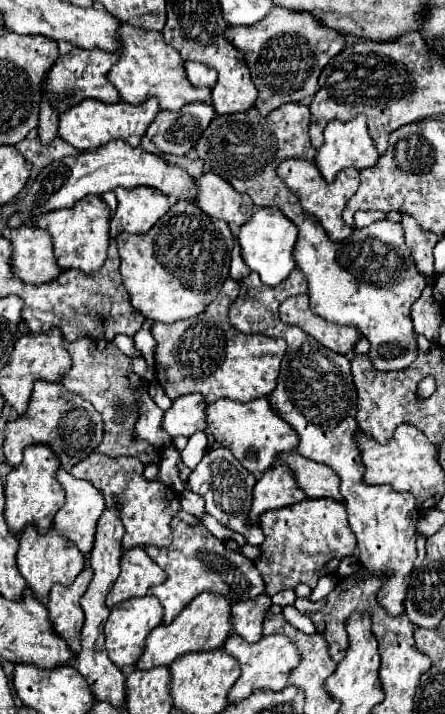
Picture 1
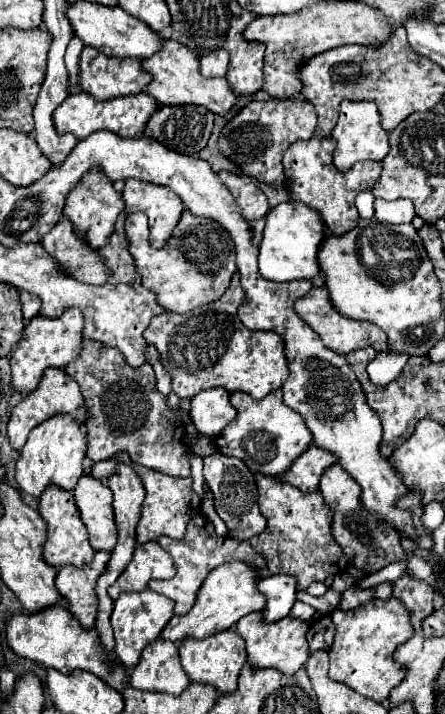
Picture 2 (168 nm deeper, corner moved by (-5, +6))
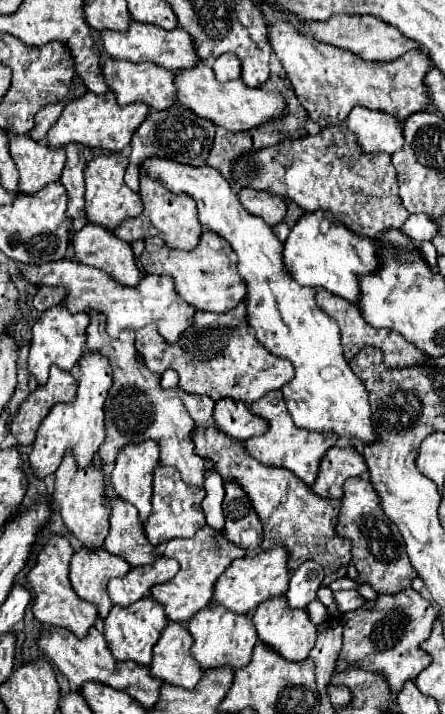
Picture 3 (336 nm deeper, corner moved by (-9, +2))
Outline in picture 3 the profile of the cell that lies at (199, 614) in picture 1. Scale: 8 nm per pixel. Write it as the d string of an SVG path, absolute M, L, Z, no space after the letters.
M273 547L269 551L259 553L257 557L243 557L233 561L217 579L211 601L215 605L223 605L233 613L247 615L249 611L253 613L263 601L271 597L281 597L289 583L289 575L291 573L285 567L285 551L281 551L281 547Z

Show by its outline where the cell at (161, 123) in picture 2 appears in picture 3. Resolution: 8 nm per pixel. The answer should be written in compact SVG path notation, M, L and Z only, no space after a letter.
M171 105L163 111L151 111L147 115L147 119L141 123L141 127L137 129L137 135L133 135L133 143L131 143L131 157L129 157L129 167L125 173L125 183L131 191L139 191L139 187L135 187L137 183L137 167L141 163L141 159L147 157L167 157L173 159L177 163L183 165L205 165L205 159L213 147L213 137L215 137L215 123L209 119L203 119L199 115L195 115L193 111L181 107L181 105Z

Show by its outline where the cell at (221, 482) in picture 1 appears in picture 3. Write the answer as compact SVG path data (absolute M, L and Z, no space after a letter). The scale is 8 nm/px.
M225 481L225 537L245 551L253 551L263 541L263 523L257 517L251 499L235 481Z

